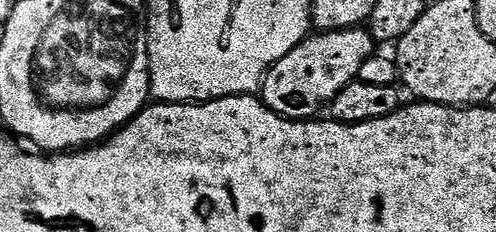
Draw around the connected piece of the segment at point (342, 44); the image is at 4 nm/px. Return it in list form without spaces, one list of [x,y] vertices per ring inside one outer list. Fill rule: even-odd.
[[[341,28],[316,32],[297,44],[269,69],[262,82],[260,99],[279,116],[308,120],[319,115],[344,86],[357,79],[368,58],[375,55],[376,41],[369,29]]]

